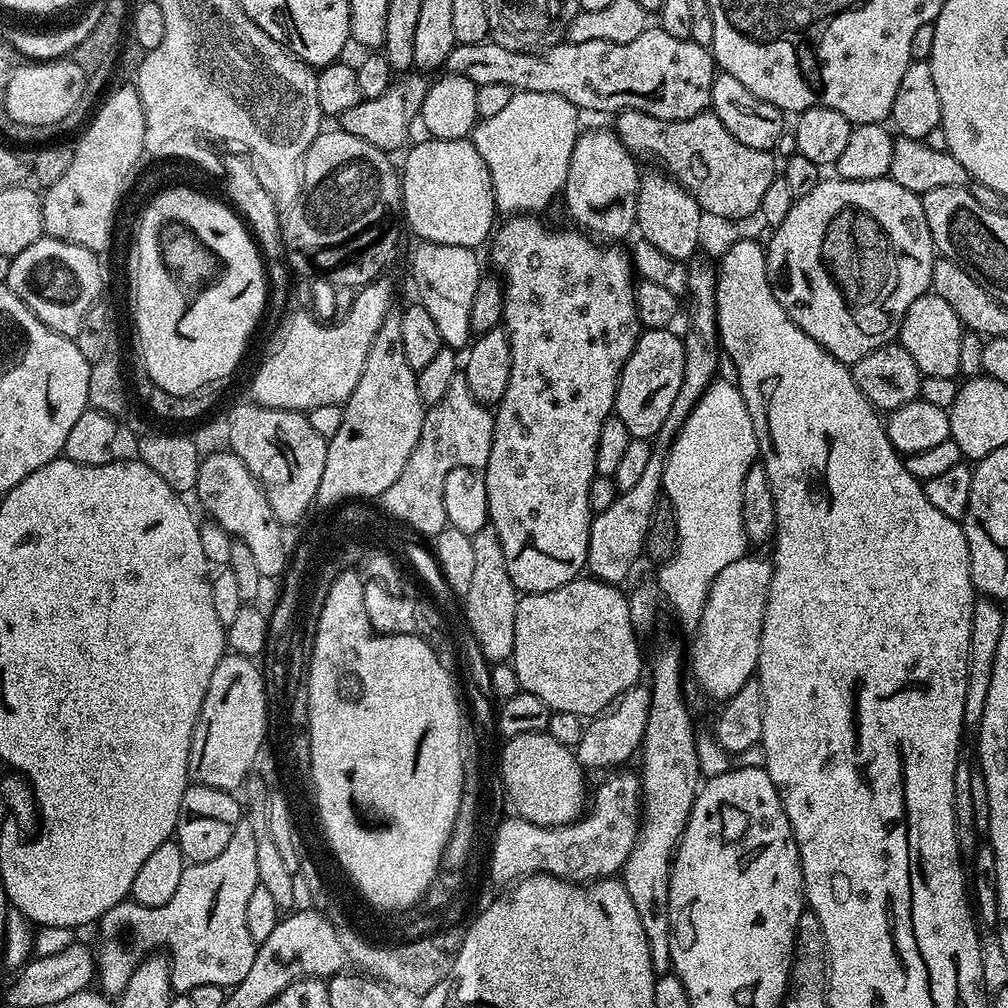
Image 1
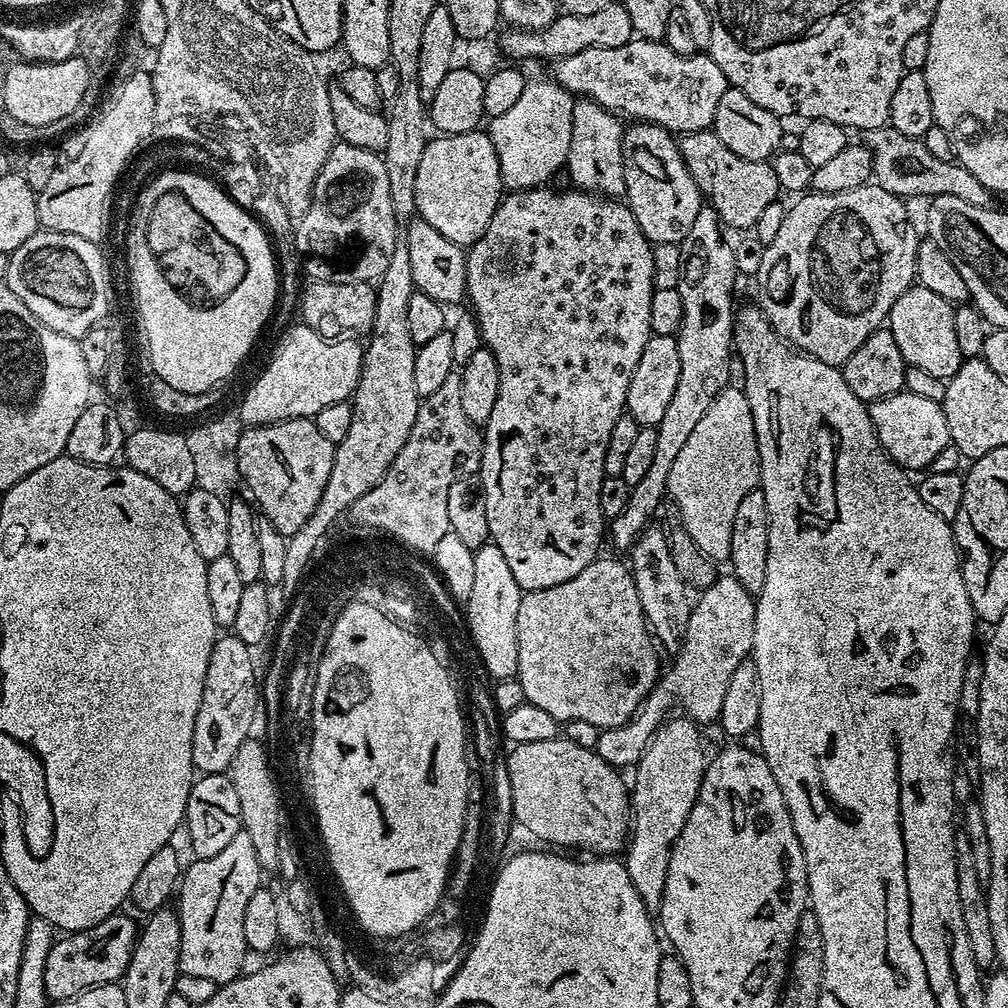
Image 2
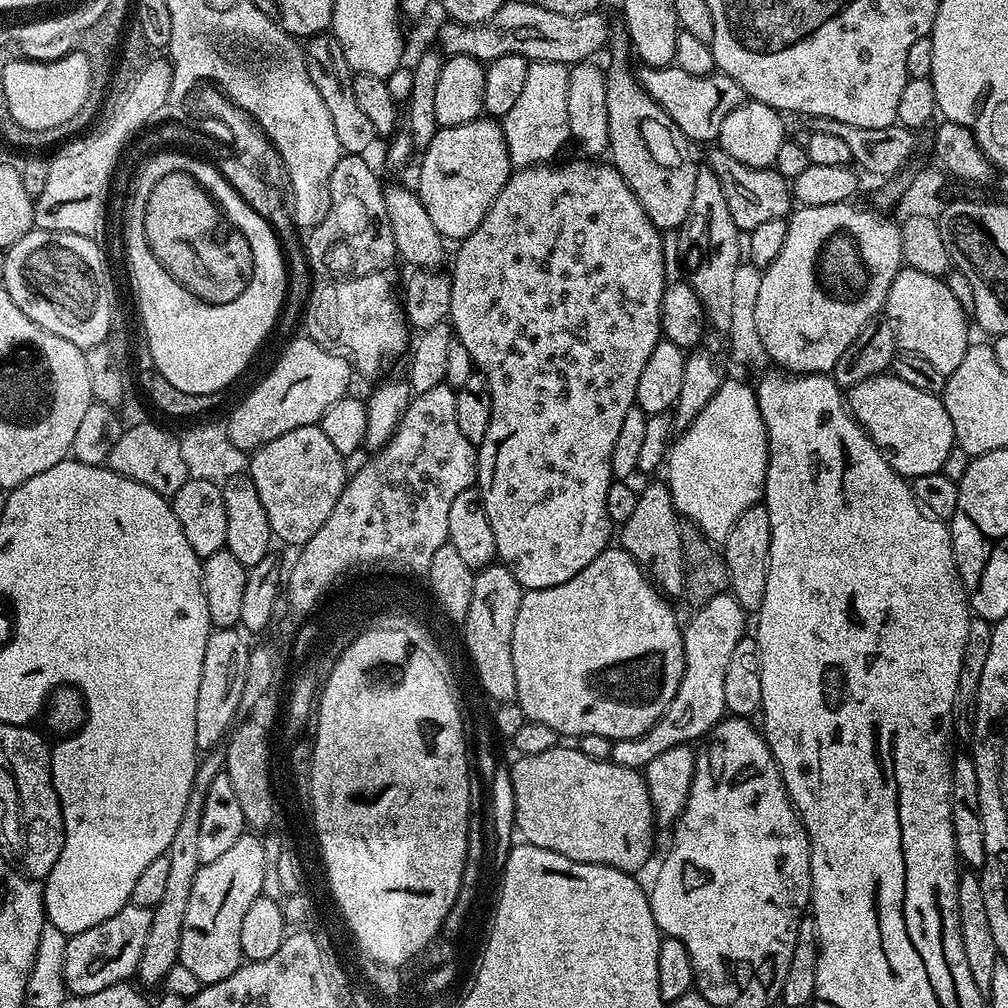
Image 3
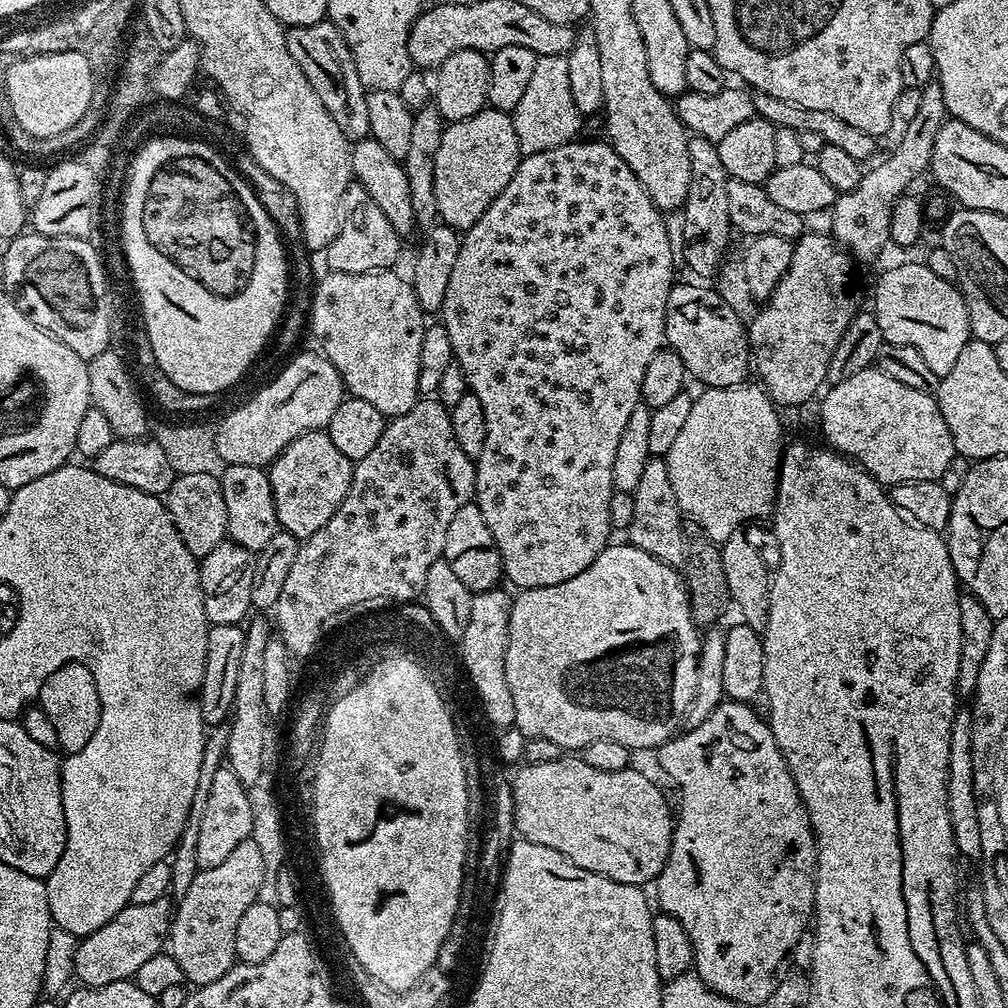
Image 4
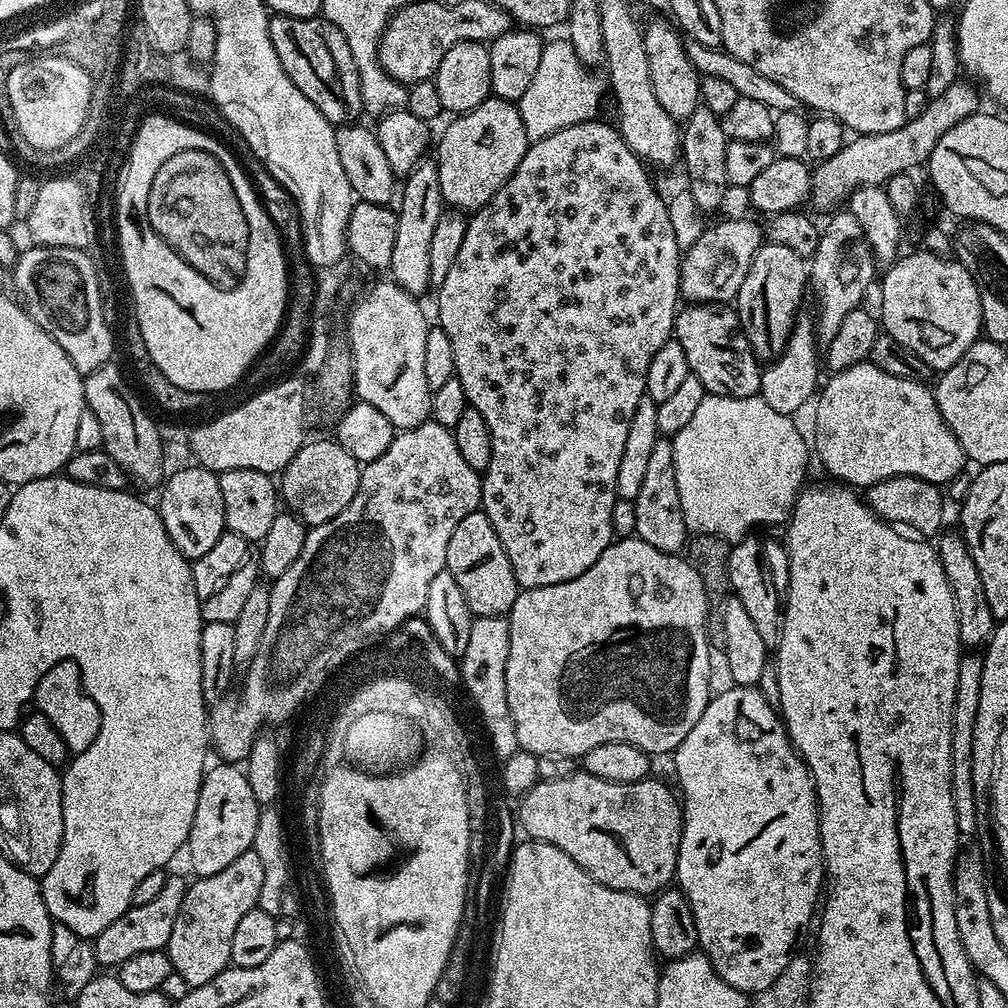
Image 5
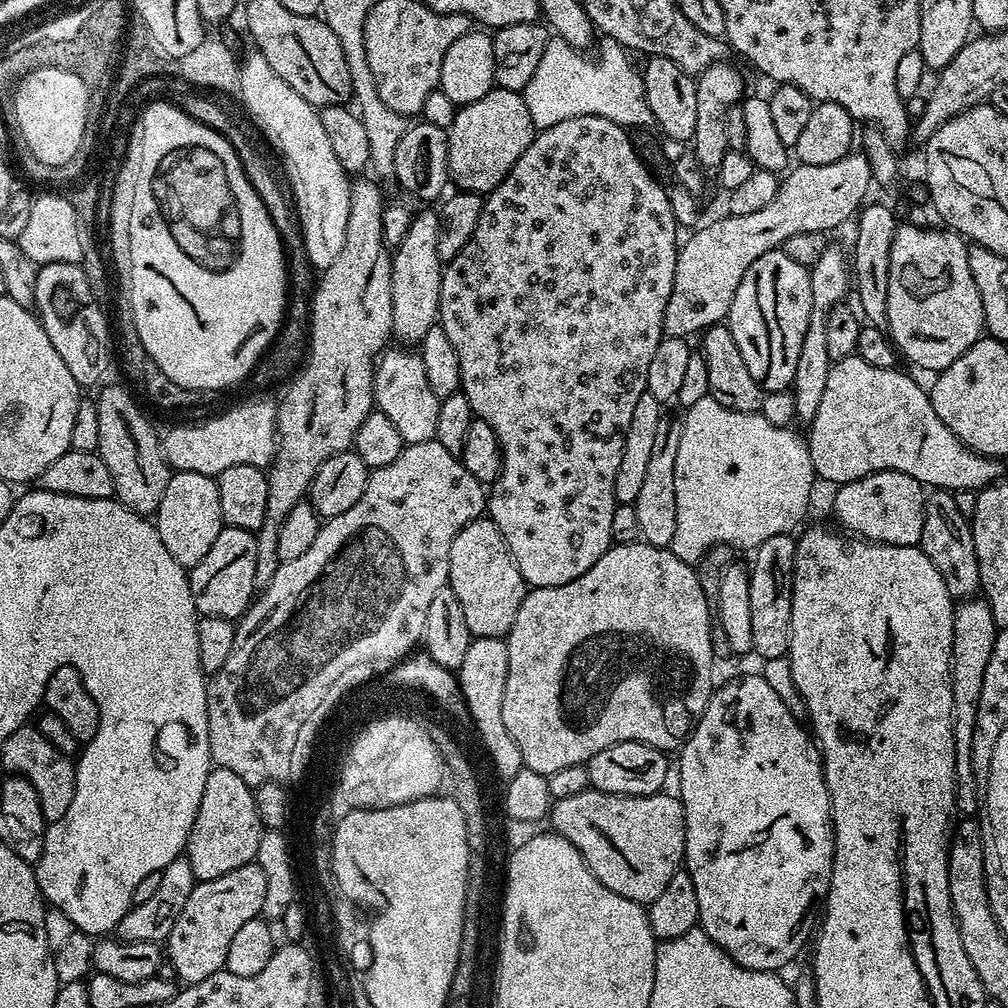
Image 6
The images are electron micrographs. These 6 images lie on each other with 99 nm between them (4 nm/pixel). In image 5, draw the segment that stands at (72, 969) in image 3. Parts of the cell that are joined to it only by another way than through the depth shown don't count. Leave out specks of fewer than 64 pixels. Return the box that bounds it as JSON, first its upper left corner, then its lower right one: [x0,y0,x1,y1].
[94,874,189,969]

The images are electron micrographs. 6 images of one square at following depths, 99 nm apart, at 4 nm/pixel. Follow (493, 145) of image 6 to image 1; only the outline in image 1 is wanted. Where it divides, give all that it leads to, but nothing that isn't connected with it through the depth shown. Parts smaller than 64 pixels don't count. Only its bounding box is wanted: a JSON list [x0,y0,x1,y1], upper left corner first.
[402,138,498,249]

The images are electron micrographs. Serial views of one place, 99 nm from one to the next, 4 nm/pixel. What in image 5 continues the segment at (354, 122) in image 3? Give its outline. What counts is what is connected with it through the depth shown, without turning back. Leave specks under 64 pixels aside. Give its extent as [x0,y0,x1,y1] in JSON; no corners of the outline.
[268,14,364,126]

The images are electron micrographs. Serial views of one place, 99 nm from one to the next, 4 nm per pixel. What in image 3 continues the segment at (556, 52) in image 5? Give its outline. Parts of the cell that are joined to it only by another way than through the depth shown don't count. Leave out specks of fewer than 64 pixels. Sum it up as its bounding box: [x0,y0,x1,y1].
[502,62,570,169]

